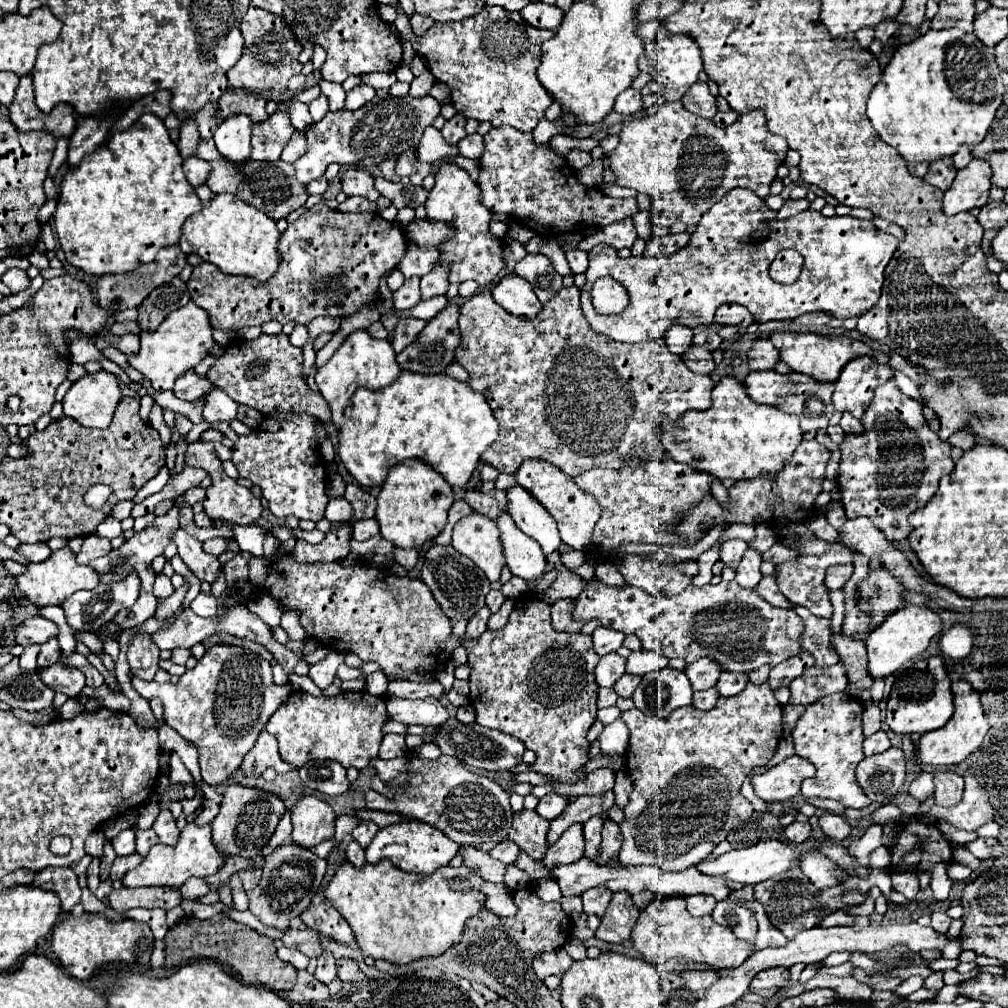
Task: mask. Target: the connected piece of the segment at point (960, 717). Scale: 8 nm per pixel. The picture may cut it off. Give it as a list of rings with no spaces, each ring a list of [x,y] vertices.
[[[955,679],[951,683],[951,691],[953,691],[955,713],[947,721],[945,727],[935,729],[931,733],[925,733],[921,737],[921,741],[919,741],[919,761],[921,763],[927,763],[927,765],[943,765],[943,767],[961,763],[969,753],[973,753],[983,743],[983,737],[989,731],[989,723],[987,723],[987,717],[983,713],[981,701],[979,701],[981,695],[971,687],[971,683],[965,681],[965,679]]]

